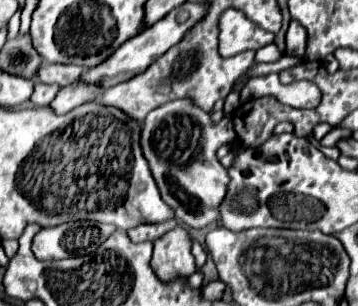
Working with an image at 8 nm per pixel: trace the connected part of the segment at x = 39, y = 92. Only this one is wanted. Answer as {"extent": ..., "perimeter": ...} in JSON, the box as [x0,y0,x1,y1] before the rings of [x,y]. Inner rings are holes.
{"extent":[31,82,59,106],"perimeter":[[[37,82],[37,84],[35,84],[35,92],[33,92],[33,96],[31,96],[31,102],[33,102],[35,106],[47,106],[47,104],[55,98],[57,90],[59,90],[57,84]]]}

